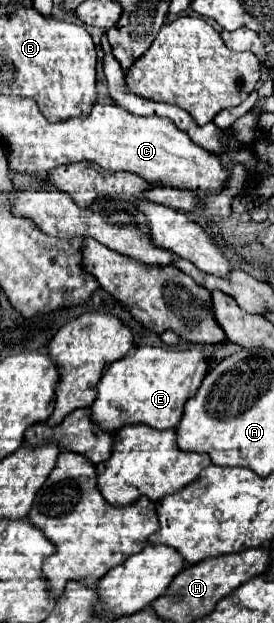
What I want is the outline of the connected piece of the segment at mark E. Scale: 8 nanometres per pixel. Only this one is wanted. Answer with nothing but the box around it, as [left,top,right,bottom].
[91,346,209,432]

